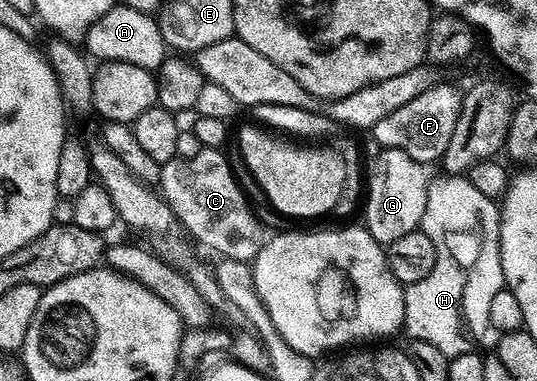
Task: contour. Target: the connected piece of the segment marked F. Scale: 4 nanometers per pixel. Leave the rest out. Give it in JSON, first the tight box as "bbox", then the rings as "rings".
{"bbox":[372,82,462,165],"rings":[[[440,82],[432,86],[432,90],[424,90],[424,94],[419,94],[412,98],[412,102],[400,106],[400,110],[388,114],[388,118],[380,118],[372,130],[372,136],[382,148],[404,150],[404,154],[416,158],[422,164],[433,165],[433,160],[441,161],[445,148],[452,139],[452,130],[461,114],[462,99],[461,91],[457,92],[452,85]]]}

